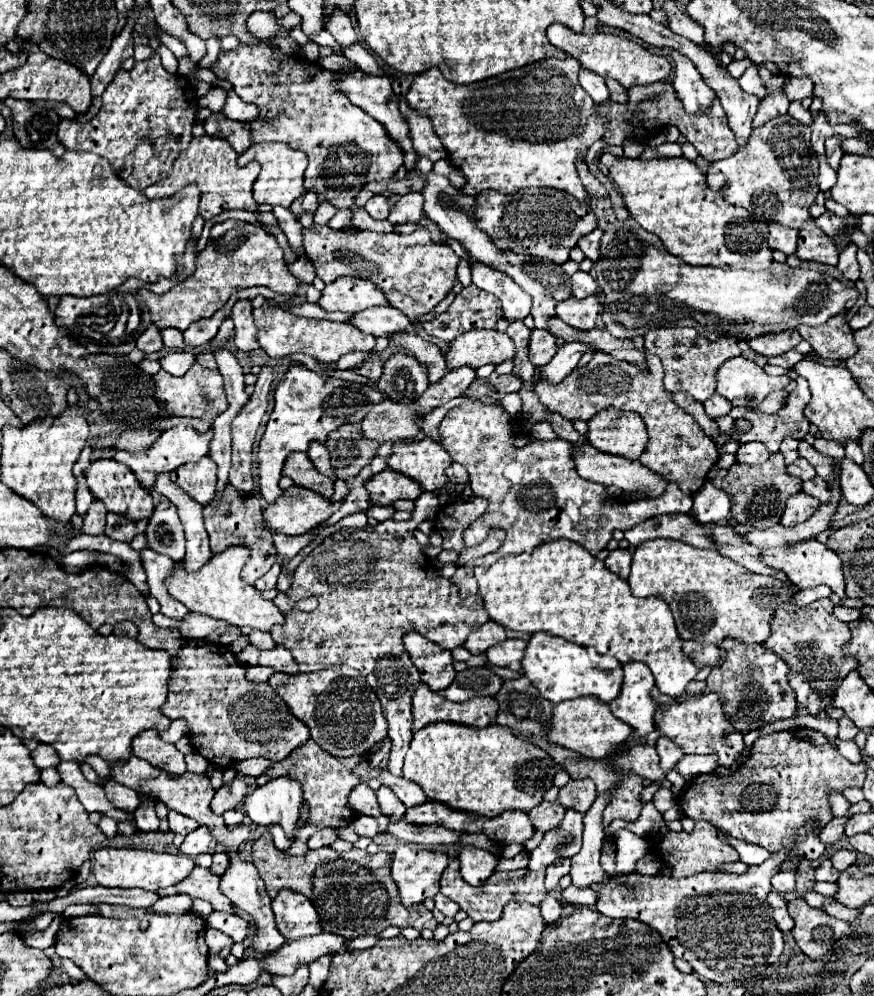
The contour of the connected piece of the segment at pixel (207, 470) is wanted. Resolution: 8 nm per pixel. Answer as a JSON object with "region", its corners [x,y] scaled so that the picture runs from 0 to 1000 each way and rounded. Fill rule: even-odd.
{"region":[[[233,458],[227,464],[215,464],[201,470],[201,474],[197,474],[197,482],[224,504],[236,508],[247,494],[247,466],[240,458]]]}

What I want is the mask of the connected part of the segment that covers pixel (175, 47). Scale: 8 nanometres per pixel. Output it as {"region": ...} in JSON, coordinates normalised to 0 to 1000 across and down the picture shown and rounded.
{"region":[[[183,32],[183,42],[188,44],[188,46],[192,46],[197,52],[199,52],[199,56],[201,58],[211,58],[211,56],[215,56],[215,52],[213,52],[213,46],[206,42],[206,40],[201,40],[201,38],[192,38],[190,34],[185,34]]]}

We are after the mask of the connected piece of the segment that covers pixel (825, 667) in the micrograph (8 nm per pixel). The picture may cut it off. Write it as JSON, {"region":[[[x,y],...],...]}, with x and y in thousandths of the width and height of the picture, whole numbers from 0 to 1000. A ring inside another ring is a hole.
{"region":[[[950,600],[934,602],[924,608],[897,604],[886,614],[883,637],[874,645],[874,651],[883,653],[902,667],[904,671],[902,683],[906,693],[911,695],[913,709],[924,711],[929,719],[934,719],[938,713],[943,713],[950,707],[966,679],[973,673],[977,673],[977,665],[973,661],[966,661],[961,655],[961,649],[973,643],[970,627],[961,624],[952,616],[952,610],[954,606],[950,604]]]}

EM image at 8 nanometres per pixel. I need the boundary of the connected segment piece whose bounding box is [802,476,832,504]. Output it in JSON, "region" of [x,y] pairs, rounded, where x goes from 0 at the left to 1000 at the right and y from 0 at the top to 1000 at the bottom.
{"region":[[[934,478],[934,480],[924,482],[924,484],[920,484],[918,492],[920,492],[922,496],[927,496],[927,498],[936,500],[936,502],[938,502],[938,504],[943,504],[943,506],[945,506],[947,502],[952,502],[952,494],[947,494],[947,486],[945,486],[938,478]]]}

